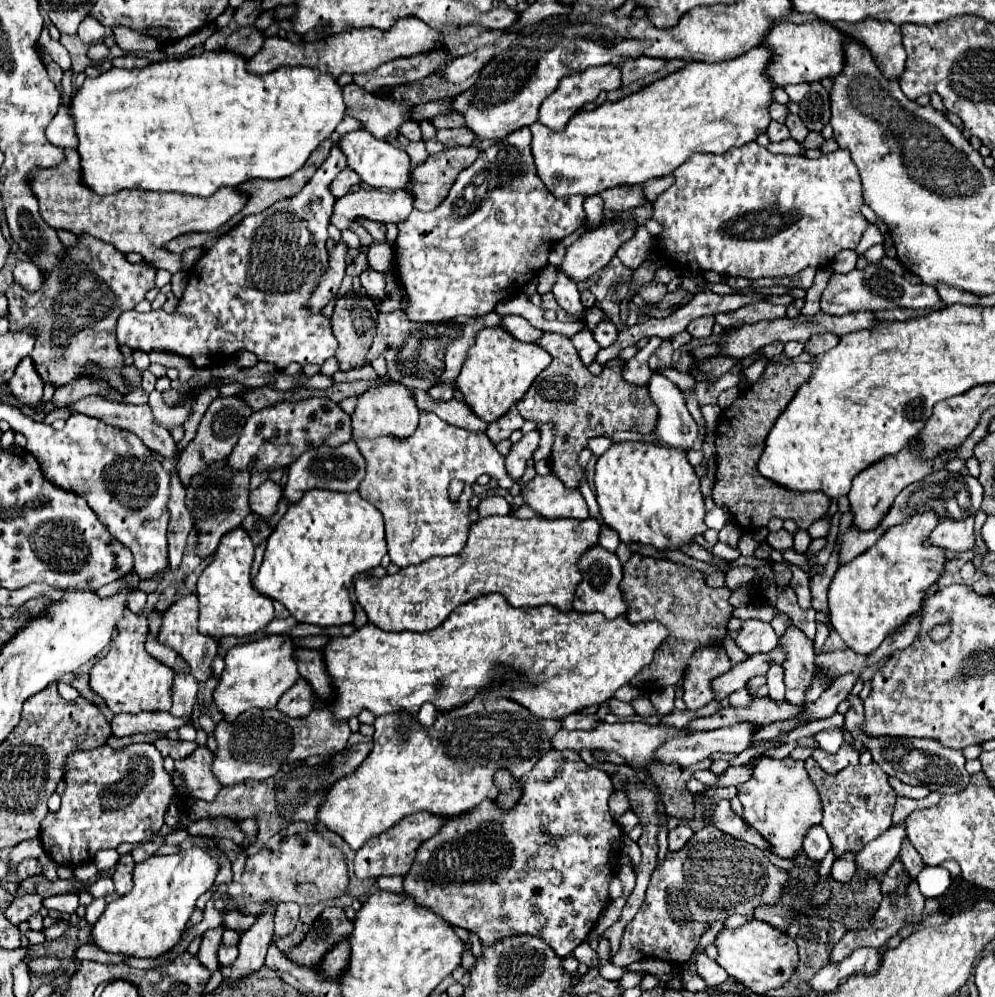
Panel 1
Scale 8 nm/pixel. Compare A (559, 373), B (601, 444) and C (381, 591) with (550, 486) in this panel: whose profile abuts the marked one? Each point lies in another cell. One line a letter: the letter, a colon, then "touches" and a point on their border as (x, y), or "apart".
A: touches (562, 481)
B: apart
C: touches (566, 517)

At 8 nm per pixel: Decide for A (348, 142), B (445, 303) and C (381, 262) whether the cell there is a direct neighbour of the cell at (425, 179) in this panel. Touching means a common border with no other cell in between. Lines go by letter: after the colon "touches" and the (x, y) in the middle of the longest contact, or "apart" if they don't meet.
A: touches (410, 178)
B: touches (449, 189)
C: apart

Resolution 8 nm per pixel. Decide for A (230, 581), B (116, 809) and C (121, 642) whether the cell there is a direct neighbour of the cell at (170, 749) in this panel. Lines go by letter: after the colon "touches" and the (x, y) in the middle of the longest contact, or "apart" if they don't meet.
A: apart
B: touches (158, 750)
C: apart

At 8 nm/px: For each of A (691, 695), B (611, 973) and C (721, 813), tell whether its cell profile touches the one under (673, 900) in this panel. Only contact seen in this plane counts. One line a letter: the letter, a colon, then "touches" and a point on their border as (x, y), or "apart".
A: apart
B: touches (616, 964)
C: touches (737, 838)

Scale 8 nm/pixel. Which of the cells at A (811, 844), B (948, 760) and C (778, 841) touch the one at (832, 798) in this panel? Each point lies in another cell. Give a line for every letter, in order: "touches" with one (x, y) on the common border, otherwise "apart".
A: touches (827, 836)
B: touches (881, 768)
C: touches (817, 790)

